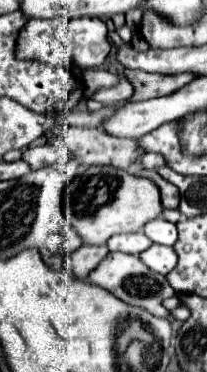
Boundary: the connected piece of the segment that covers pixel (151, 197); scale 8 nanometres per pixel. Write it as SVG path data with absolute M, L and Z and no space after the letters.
M88 167L64 189L64 215L88 245L102 245L116 233L132 233L162 215L160 189L148 179L126 169Z

